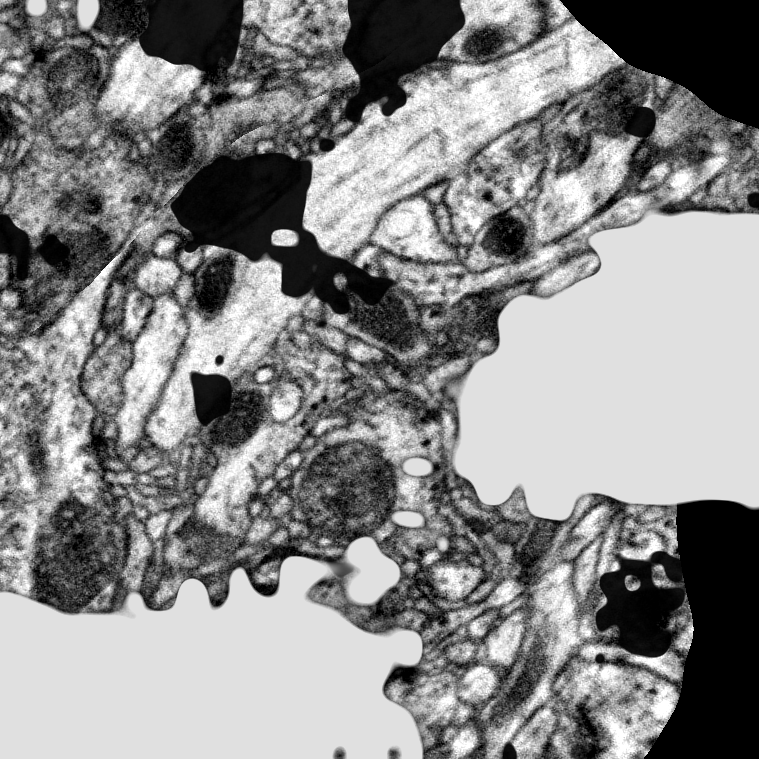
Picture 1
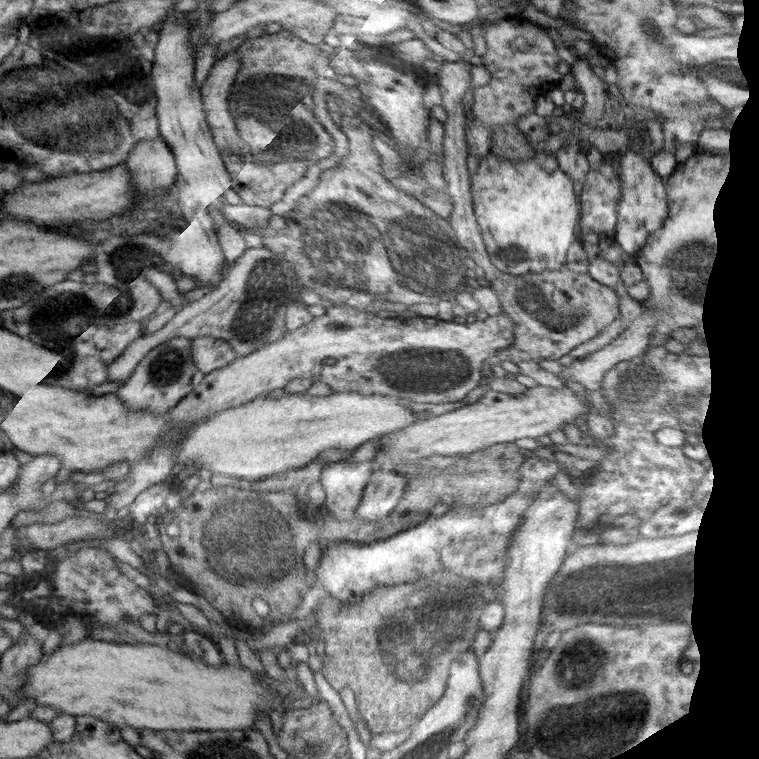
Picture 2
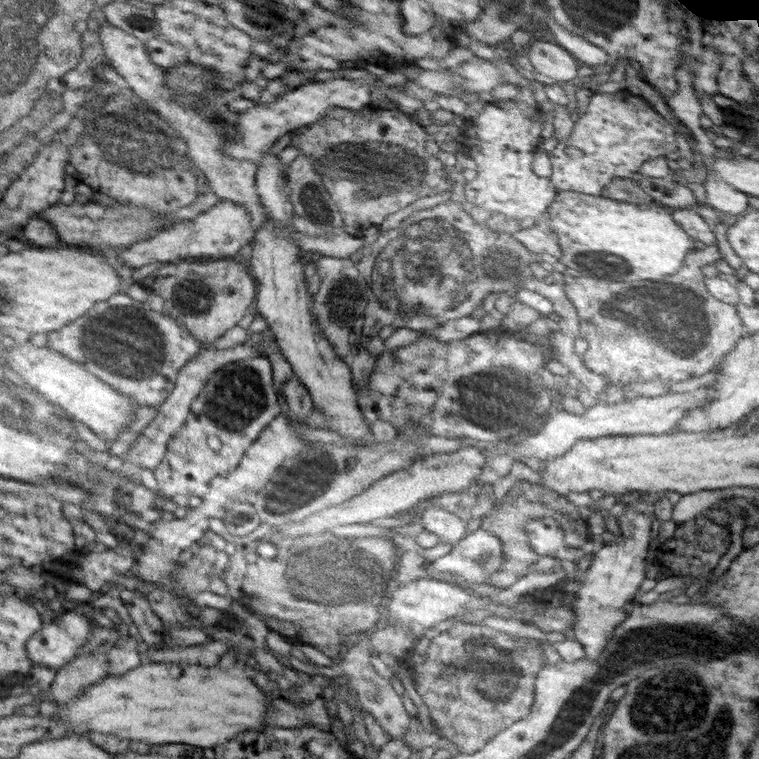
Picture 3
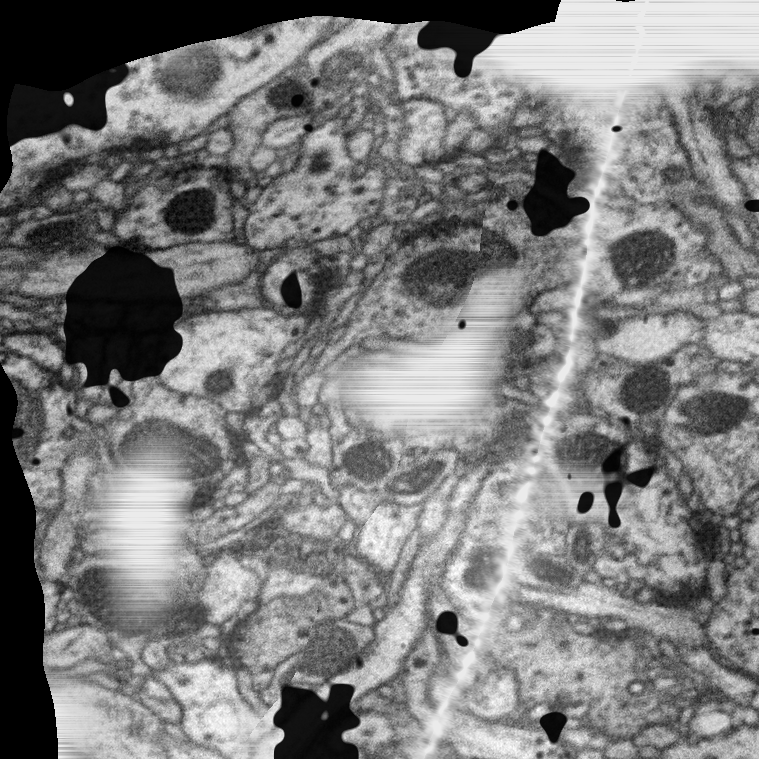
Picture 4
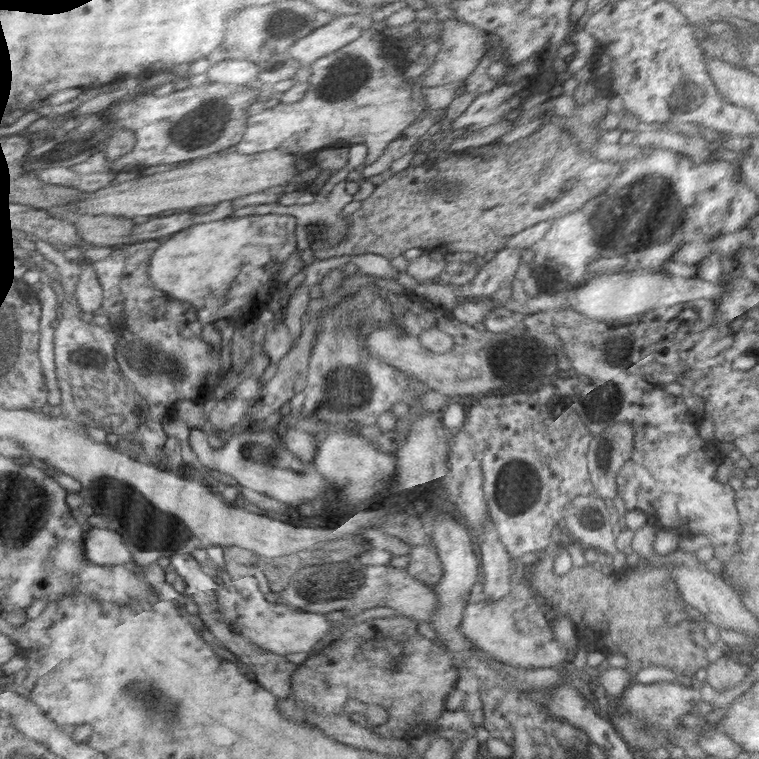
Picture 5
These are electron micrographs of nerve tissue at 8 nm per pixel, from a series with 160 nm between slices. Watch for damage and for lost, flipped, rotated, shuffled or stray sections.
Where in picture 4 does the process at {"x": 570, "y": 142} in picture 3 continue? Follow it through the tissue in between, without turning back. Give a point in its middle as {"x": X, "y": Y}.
{"x": 195, "y": 206}

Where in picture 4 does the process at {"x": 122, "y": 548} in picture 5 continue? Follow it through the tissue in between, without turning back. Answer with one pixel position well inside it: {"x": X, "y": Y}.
{"x": 64, "y": 649}

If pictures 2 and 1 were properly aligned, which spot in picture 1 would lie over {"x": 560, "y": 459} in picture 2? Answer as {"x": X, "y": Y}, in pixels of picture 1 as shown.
{"x": 73, "y": 434}

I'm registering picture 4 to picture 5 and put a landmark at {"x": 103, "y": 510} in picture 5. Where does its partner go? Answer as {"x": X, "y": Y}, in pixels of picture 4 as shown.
{"x": 99, "y": 605}

